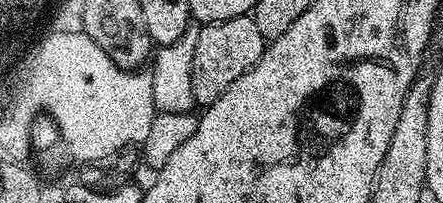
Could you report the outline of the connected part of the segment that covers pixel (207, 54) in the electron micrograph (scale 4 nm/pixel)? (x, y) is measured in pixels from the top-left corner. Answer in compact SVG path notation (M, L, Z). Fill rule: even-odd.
M253 16L237 17L227 21L203 24L196 43L196 56L192 58L192 95L199 106L205 107L220 99L244 71L253 67L266 50L267 38L260 35Z

